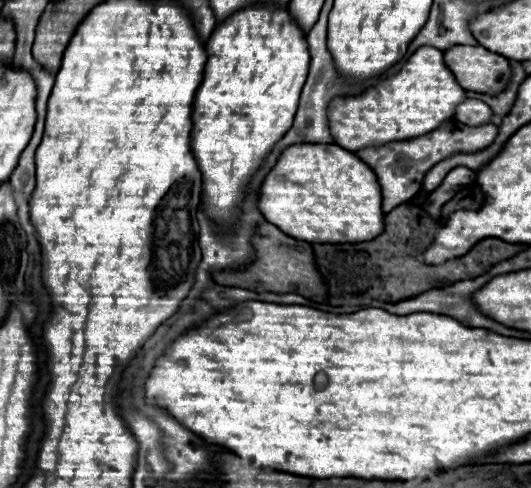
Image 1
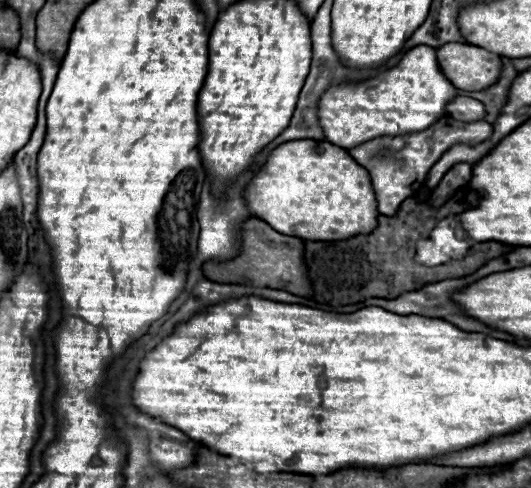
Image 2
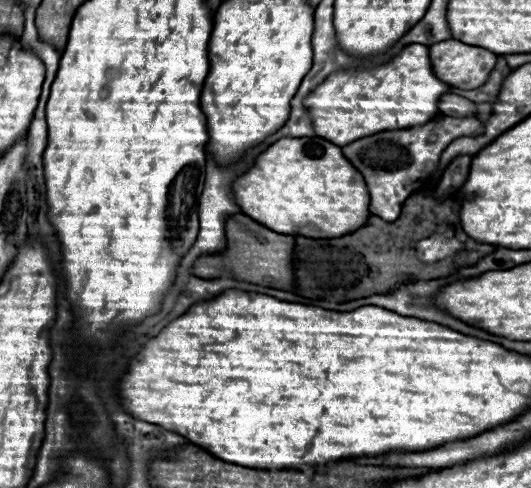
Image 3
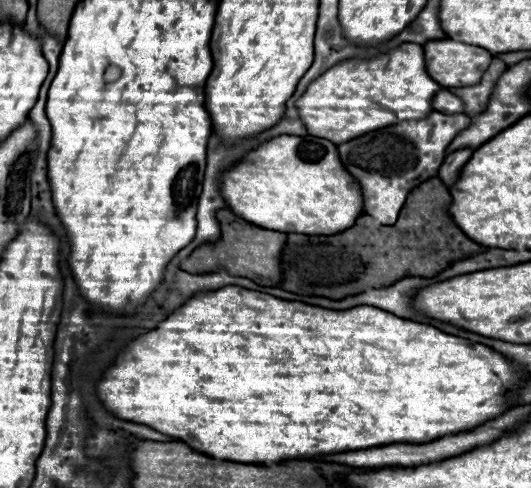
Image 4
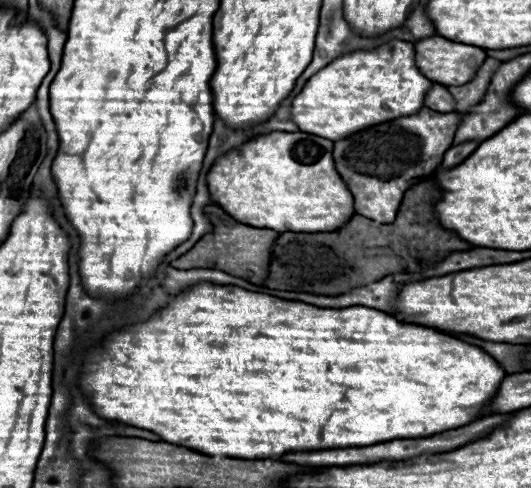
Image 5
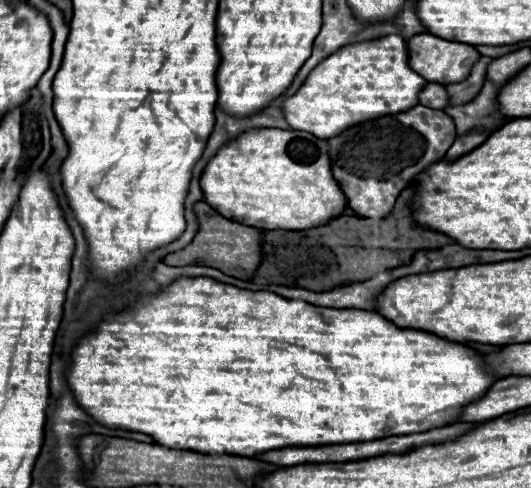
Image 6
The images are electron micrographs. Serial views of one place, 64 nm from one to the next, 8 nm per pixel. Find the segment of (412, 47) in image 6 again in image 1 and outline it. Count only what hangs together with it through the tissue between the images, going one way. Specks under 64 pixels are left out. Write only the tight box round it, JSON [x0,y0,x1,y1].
[444,46,512,94]

